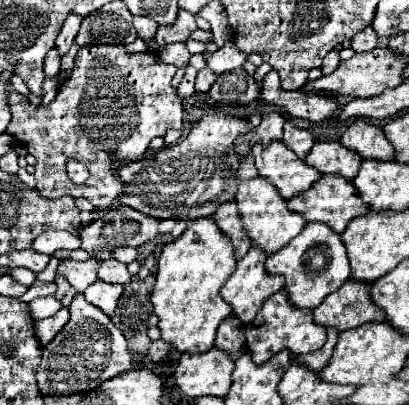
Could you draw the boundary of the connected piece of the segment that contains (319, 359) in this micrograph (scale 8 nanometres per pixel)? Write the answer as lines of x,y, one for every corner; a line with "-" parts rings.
328,329
328,341
326,341
326,345
324,345
322,349
314,351
314,353
300,355
300,357
298,357
298,361
306,363
306,365
308,365
310,369
314,369
314,371
324,369
324,367
326,367
326,363
328,363
328,361
330,361
330,357
332,357
332,349
336,347
336,341
338,341
338,331
336,331
336,329

